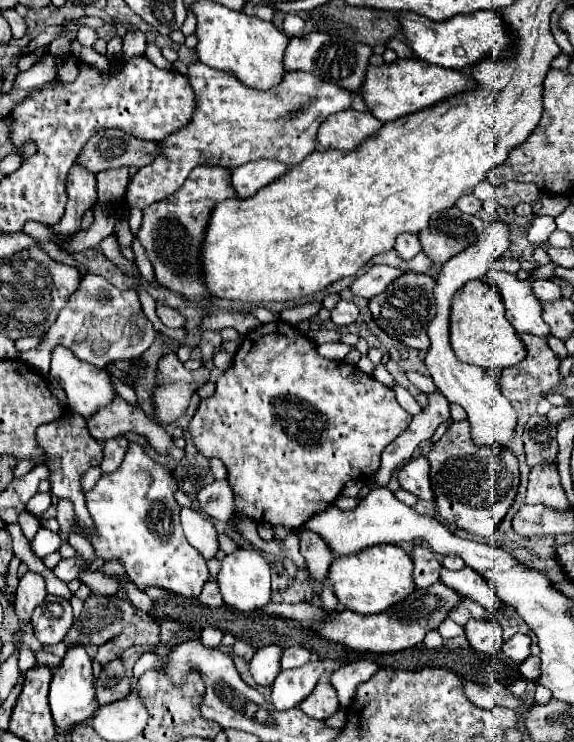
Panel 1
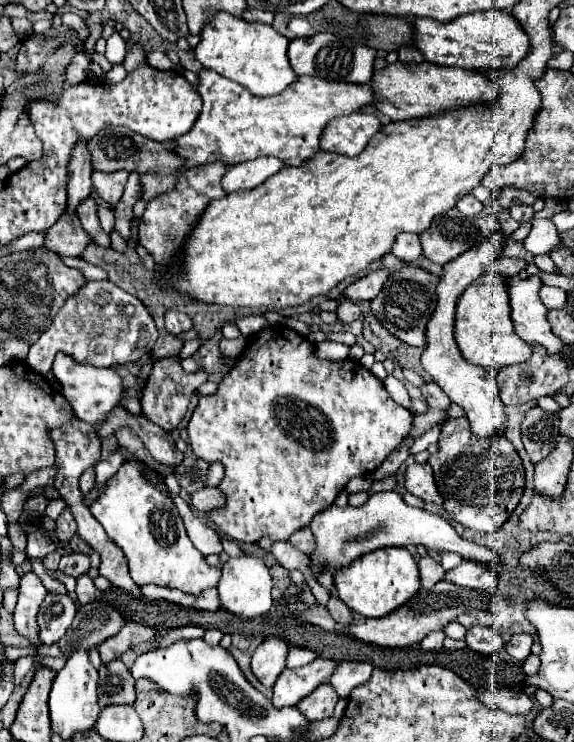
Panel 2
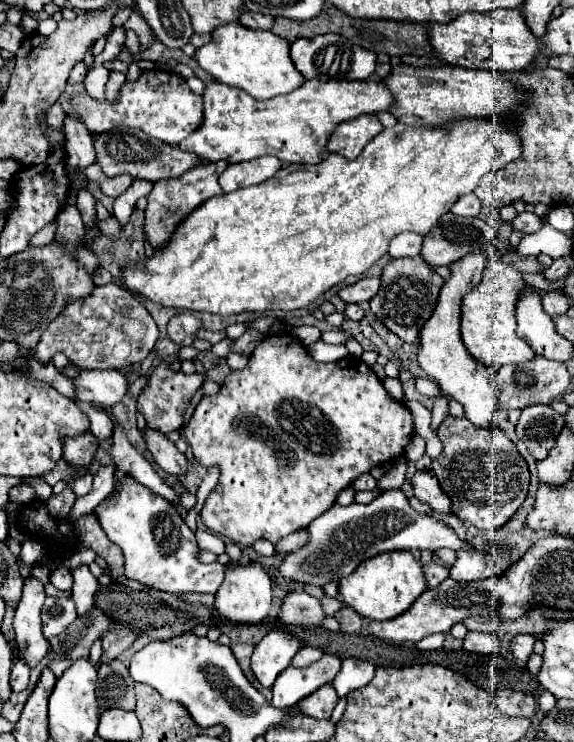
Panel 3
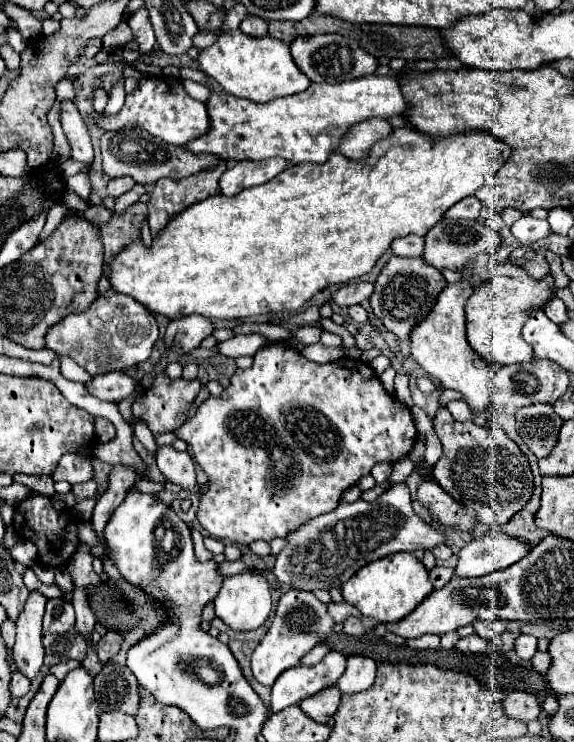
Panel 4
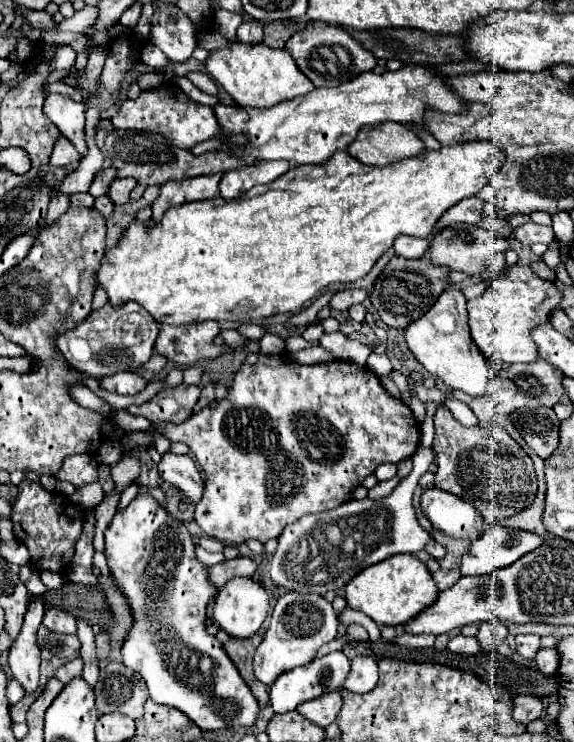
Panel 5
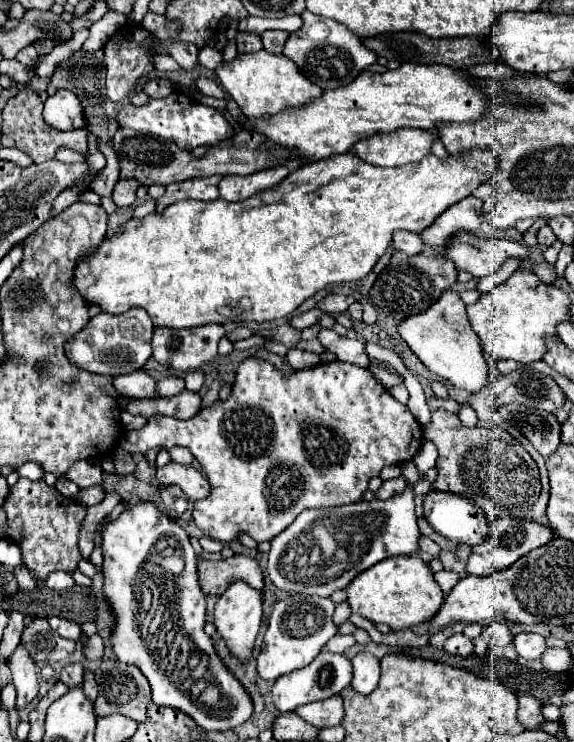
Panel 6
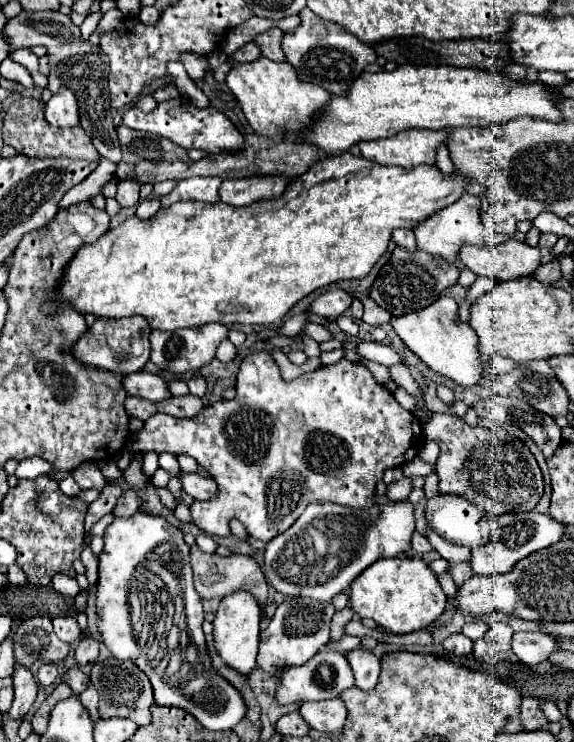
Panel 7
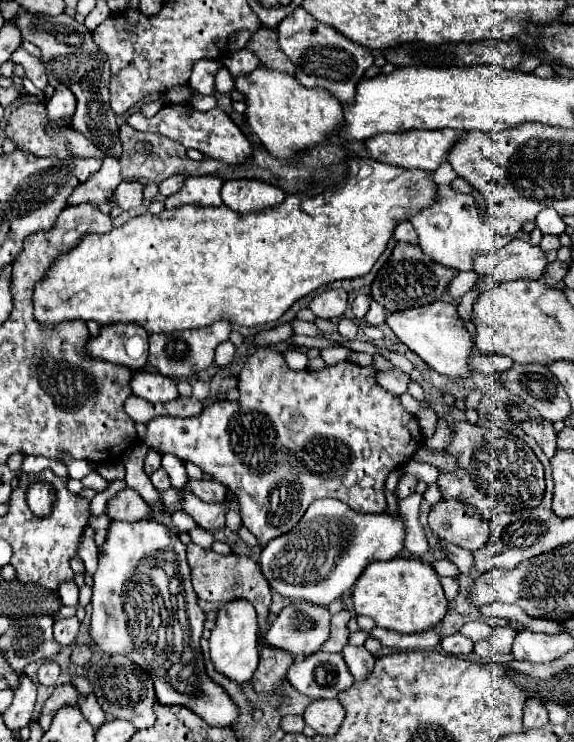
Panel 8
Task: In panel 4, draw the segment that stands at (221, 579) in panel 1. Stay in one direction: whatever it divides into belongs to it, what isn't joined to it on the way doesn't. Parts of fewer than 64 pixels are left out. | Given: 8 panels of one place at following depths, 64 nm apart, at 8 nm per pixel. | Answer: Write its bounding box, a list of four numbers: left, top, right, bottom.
[214,570,272,632]

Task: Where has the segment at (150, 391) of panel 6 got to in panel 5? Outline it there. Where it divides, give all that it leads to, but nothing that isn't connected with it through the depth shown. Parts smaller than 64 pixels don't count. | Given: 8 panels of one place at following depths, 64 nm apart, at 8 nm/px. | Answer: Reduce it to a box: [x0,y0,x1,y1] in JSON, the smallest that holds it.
[98,372,146,394]

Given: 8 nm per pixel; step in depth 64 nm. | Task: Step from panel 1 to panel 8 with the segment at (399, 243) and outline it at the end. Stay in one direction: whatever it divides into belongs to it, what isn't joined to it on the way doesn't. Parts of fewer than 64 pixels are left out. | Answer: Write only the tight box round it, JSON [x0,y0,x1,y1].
[394,222,416,244]

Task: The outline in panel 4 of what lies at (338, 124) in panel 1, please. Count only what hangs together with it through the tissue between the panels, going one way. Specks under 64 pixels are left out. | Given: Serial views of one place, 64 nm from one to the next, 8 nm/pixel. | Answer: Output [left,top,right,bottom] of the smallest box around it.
[338,118,390,160]

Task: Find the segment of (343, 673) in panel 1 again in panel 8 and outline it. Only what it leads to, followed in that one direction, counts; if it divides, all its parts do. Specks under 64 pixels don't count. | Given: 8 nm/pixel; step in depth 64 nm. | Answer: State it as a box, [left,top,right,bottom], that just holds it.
[342,644,376,682]

